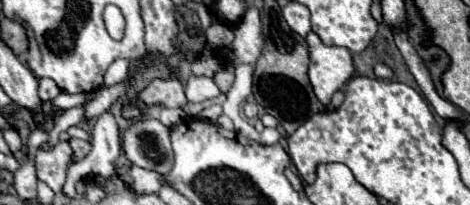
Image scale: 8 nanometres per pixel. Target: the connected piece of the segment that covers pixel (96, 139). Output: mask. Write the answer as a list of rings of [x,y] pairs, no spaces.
[[[108,111],[92,123],[90,145],[90,153],[68,167],[68,181],[76,183],[80,179],[108,179],[116,175],[116,159],[122,155],[122,147],[118,125]]]

